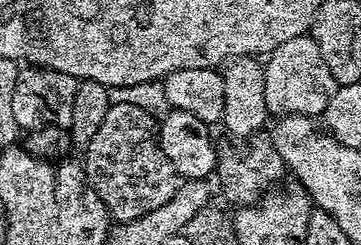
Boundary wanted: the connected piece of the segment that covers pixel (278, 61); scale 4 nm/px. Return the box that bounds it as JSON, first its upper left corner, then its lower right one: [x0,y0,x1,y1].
[263,34,337,117]

